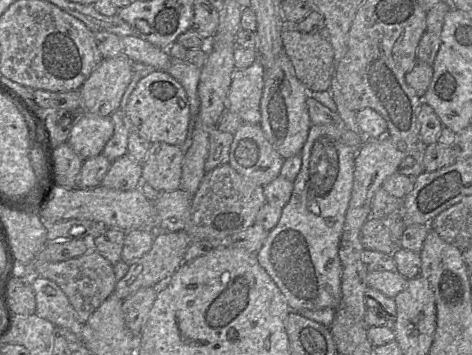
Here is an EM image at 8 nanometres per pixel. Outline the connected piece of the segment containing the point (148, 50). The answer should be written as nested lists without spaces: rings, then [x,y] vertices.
[[[137,36],[120,37],[123,54],[132,62],[140,62],[157,70],[167,70],[171,64],[171,57],[167,49],[148,42]]]

